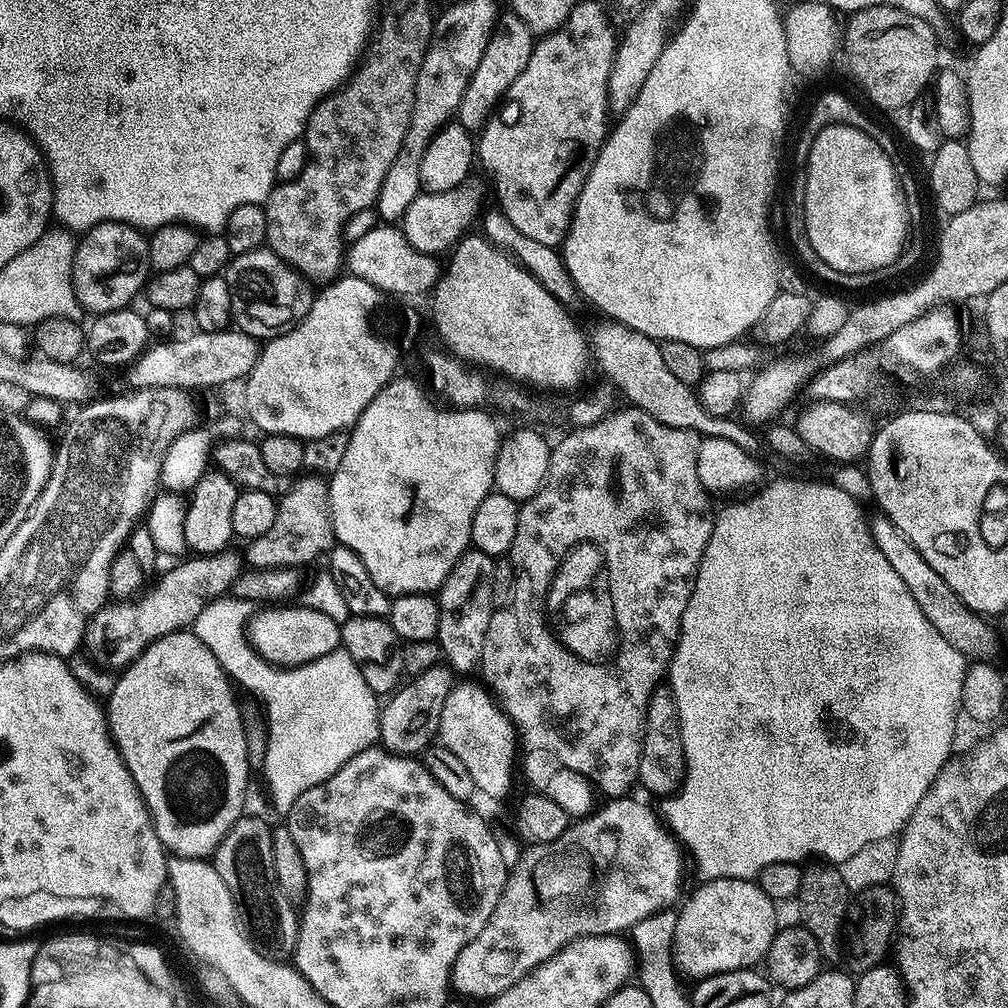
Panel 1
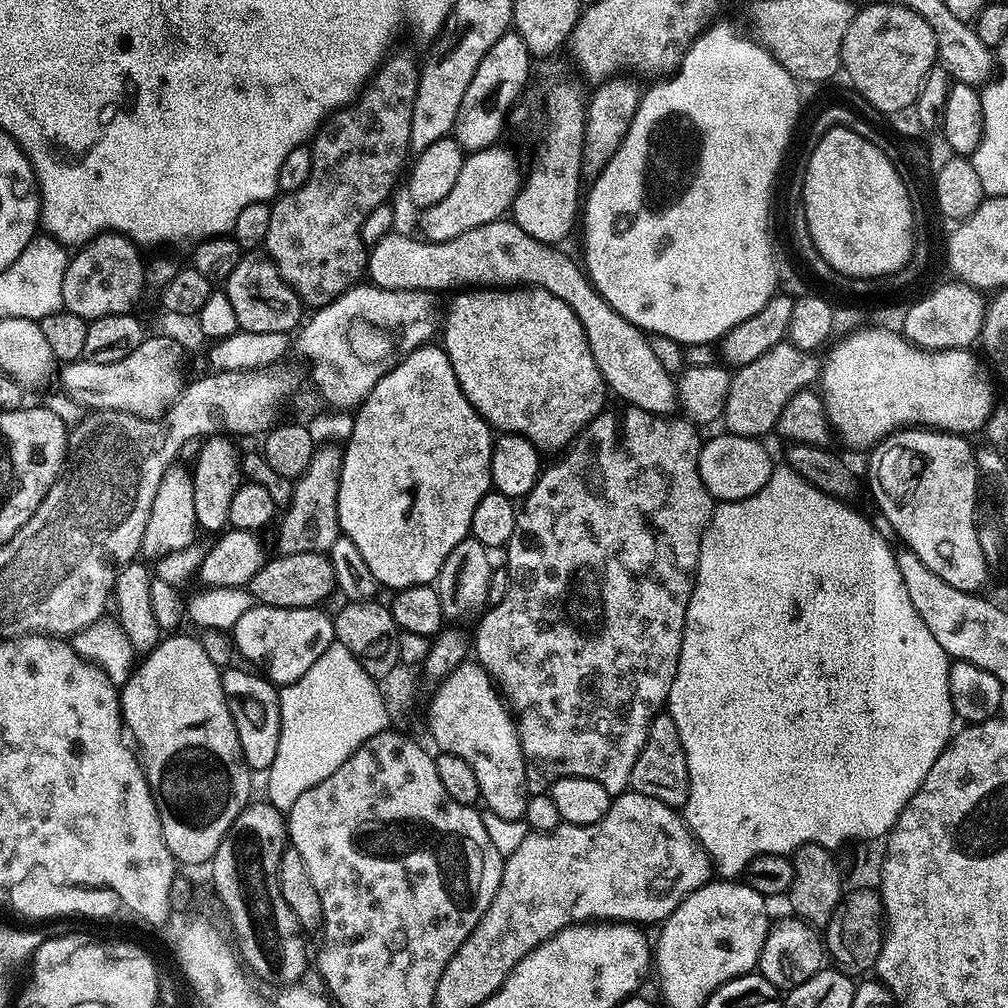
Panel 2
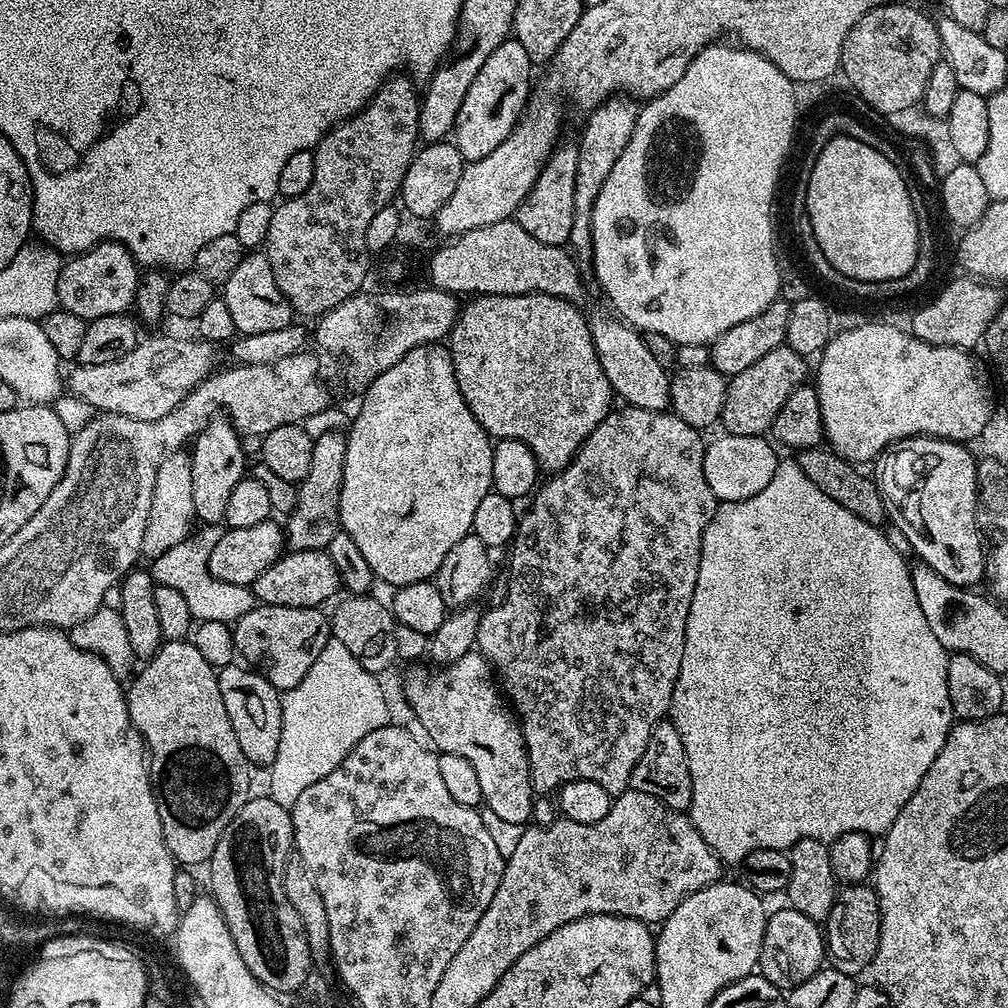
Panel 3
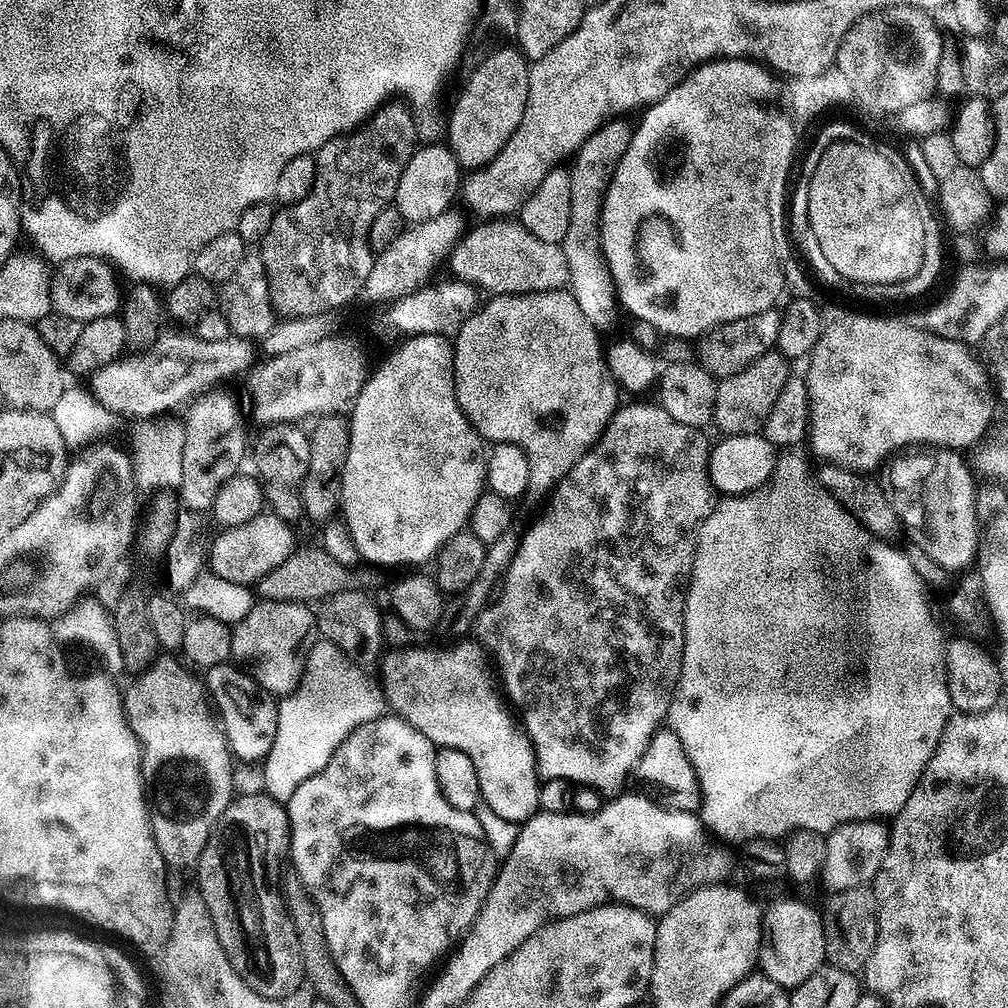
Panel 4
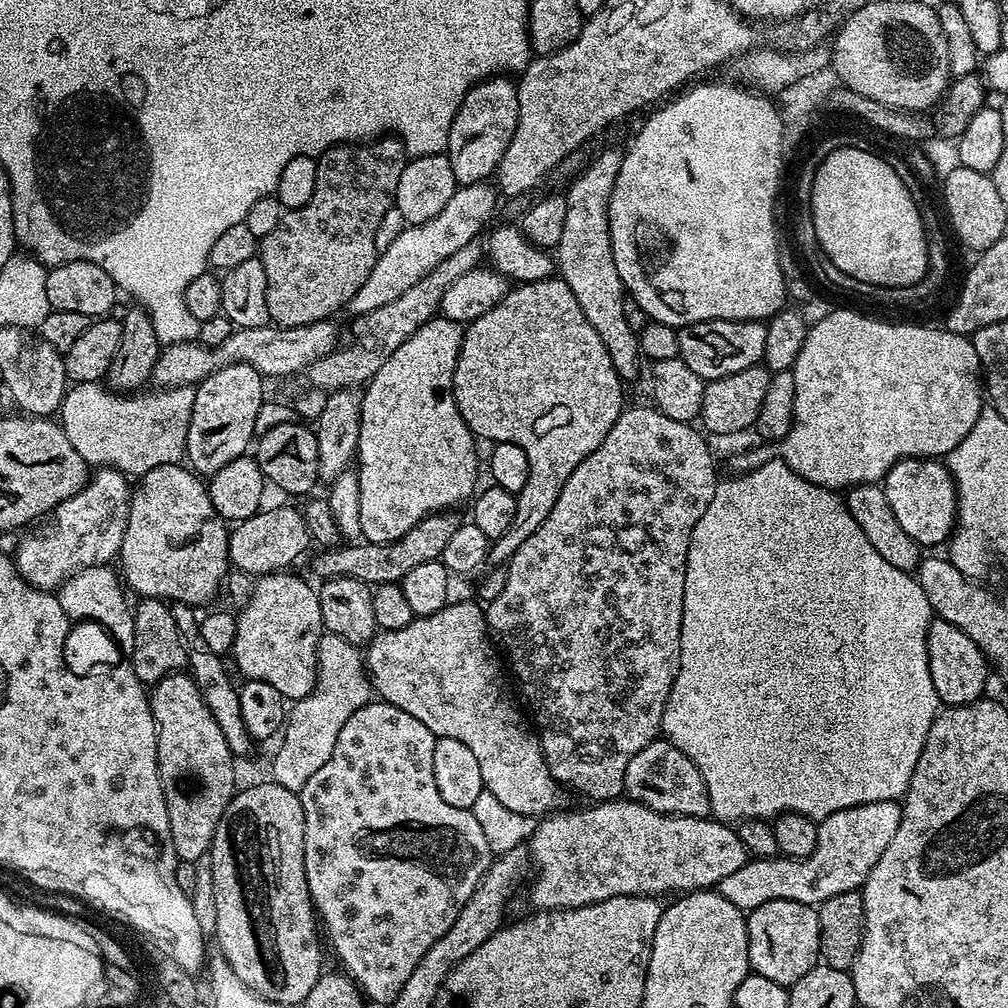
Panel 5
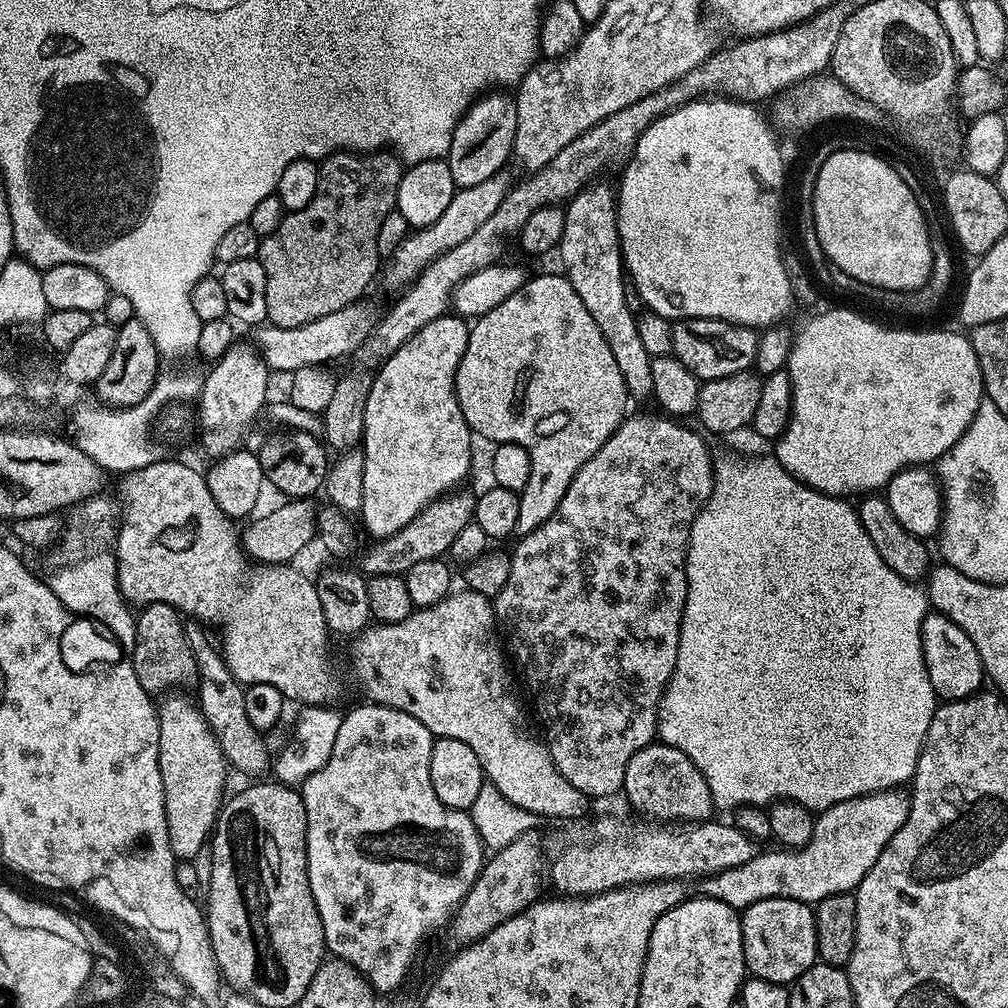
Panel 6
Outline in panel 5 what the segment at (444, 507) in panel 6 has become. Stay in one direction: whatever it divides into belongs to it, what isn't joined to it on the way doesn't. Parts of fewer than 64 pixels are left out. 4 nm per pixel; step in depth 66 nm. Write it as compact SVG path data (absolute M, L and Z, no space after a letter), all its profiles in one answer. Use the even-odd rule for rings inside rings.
M444 510L439 514L433 514L427 520L421 520L402 538L398 538L392 544L370 544L356 542L351 546L337 546L321 551L320 557L313 562L312 568L320 575L320 578L334 576L353 576L369 586L378 584L394 584L403 580L414 566L421 562L430 562L440 559L442 550L446 550L446 542L454 535L454 530L462 523L461 517L452 510ZM348 547L348 548L344 548Z

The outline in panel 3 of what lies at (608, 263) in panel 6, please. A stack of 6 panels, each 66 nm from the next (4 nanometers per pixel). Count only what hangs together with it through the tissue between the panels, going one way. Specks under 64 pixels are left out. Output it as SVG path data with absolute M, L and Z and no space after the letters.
M617 94L591 109L587 115L589 118L584 126L584 133L576 144L578 166L574 174L574 226L570 230L568 244L571 251L580 260L584 259L584 262L592 259L592 211L598 198L598 190L602 188L602 182L606 182L606 178L610 176L610 170L614 170L614 162L618 162L622 150L626 150L626 142L630 142L630 134L634 134L637 115L637 101Z

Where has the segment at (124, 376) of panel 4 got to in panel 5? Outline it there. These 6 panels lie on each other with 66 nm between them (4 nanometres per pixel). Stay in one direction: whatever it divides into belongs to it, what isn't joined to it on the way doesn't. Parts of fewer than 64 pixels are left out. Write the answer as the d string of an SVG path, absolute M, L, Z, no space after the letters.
M331 319L319 320L297 328L265 326L262 328L236 328L226 342L216 348L207 348L199 342L170 344L161 351L152 371L152 380L161 389L197 385L227 364L249 364L260 371L265 378L271 376L292 376L303 368L311 369L323 356L337 351L336 328Z

